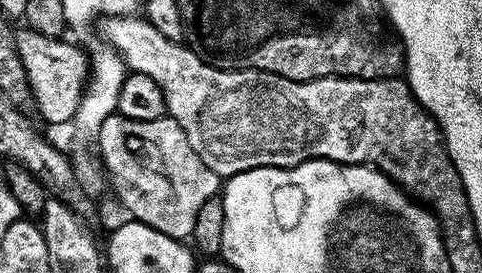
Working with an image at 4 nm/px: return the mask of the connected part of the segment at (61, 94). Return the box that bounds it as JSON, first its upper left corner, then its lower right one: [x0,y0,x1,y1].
[16,28,90,126]

